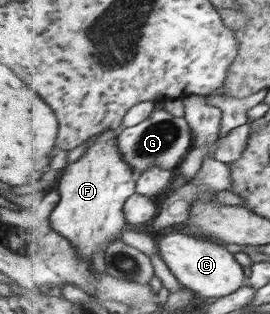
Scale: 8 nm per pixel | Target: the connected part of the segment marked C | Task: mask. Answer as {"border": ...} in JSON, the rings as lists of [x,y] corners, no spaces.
{"border":[[[171,232],[161,237],[159,255],[171,273],[178,279],[181,287],[195,291],[204,297],[223,298],[232,295],[248,284],[249,269],[234,259],[234,253],[223,244],[216,244],[204,237]]]}

